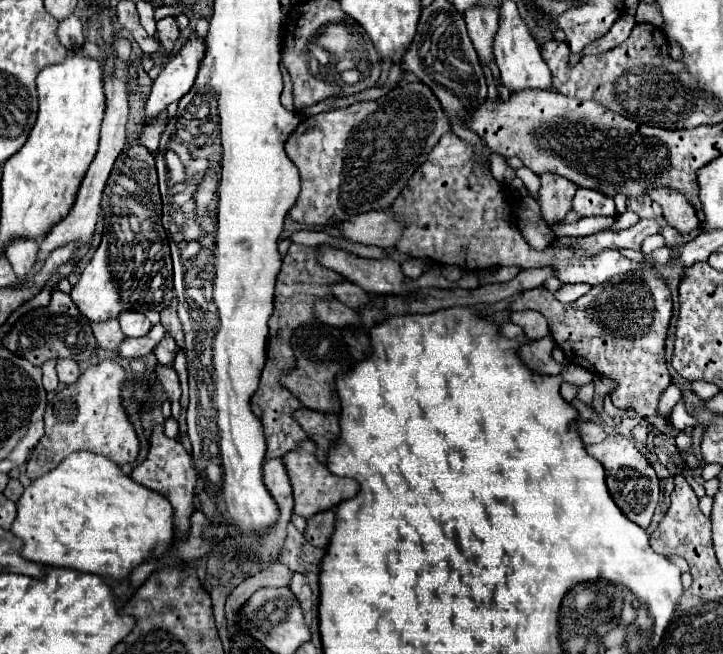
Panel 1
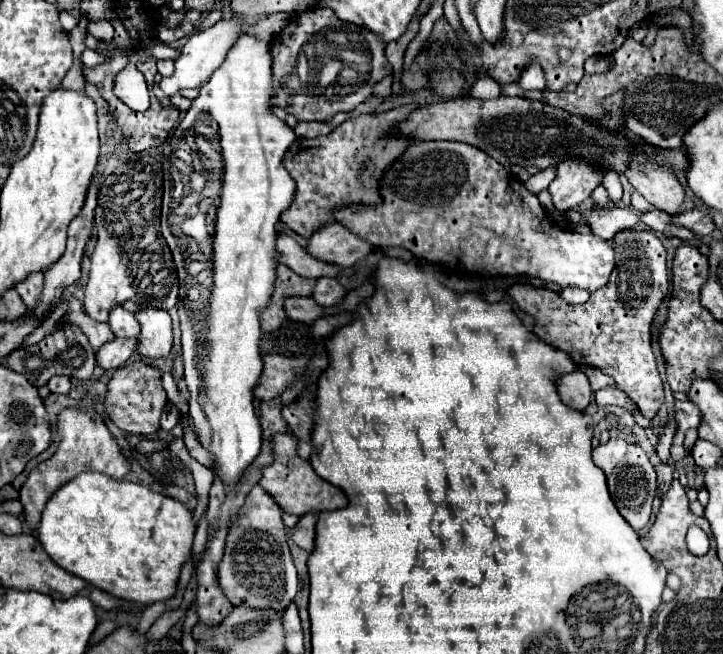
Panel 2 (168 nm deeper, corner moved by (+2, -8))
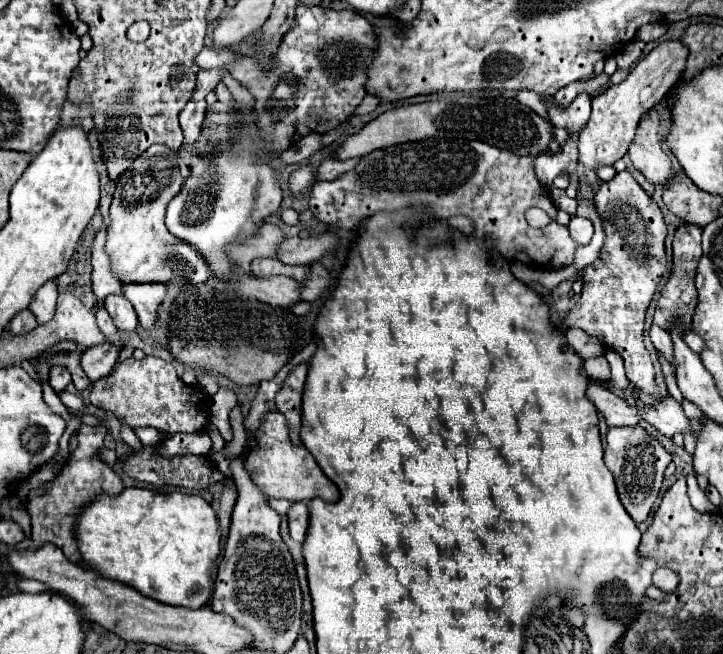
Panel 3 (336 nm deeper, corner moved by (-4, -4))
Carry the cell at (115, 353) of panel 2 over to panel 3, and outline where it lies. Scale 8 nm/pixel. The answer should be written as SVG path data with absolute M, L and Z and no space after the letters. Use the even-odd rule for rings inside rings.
M103 342L99 346L91 346L81 356L81 368L95 382L103 376L109 376L109 372L113 370L113 366L119 360L119 354L121 354L121 348L117 348L109 342Z

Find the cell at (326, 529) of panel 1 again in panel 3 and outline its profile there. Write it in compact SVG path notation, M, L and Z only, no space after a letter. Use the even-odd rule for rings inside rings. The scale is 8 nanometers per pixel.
M303 502L293 504L287 518L289 518L291 538L297 542L303 542L307 538L307 530L309 530L309 508L307 508L307 504L303 504Z

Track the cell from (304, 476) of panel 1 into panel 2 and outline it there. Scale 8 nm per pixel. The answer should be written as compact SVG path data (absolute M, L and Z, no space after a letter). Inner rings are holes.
M291 432L273 436L273 462L267 468L263 468L259 484L263 486L263 490L267 490L269 496L273 496L273 500L279 504L283 512L295 516L303 516L307 512L339 510L347 504L347 496L343 494L343 490L319 478L315 470L309 466L309 462L297 456L297 440L295 436L291 436Z

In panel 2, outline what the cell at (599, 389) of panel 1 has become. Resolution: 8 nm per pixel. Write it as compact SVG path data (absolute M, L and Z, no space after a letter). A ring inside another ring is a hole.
M579 366L581 372L585 372L585 376L589 378L589 384L593 388L593 392L605 388L605 386L615 386L615 380L607 374L603 374L599 368L593 368L593 366Z

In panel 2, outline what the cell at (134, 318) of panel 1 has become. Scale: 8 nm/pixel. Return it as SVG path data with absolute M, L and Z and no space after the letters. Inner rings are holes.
M115 306L109 312L109 322L107 324L111 326L111 332L119 338L137 338L139 336L139 322L123 306Z

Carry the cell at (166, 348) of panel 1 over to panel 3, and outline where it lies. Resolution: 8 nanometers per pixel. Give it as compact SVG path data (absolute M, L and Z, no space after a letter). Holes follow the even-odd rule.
M129 284L123 286L123 294L133 304L141 328L145 332L153 332L157 322L157 312L161 310L165 298L165 288L161 284Z

